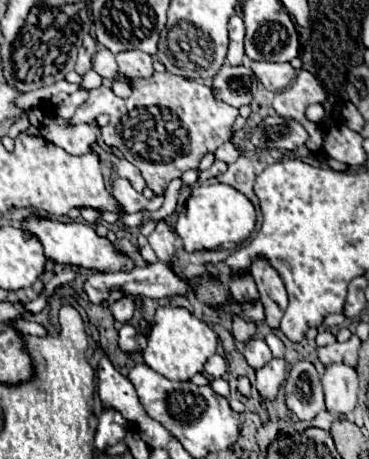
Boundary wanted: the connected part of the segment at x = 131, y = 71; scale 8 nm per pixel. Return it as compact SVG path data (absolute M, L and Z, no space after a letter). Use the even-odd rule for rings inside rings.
M121 51L115 55L119 71L127 77L149 77L153 73L153 61L151 55L143 51Z

